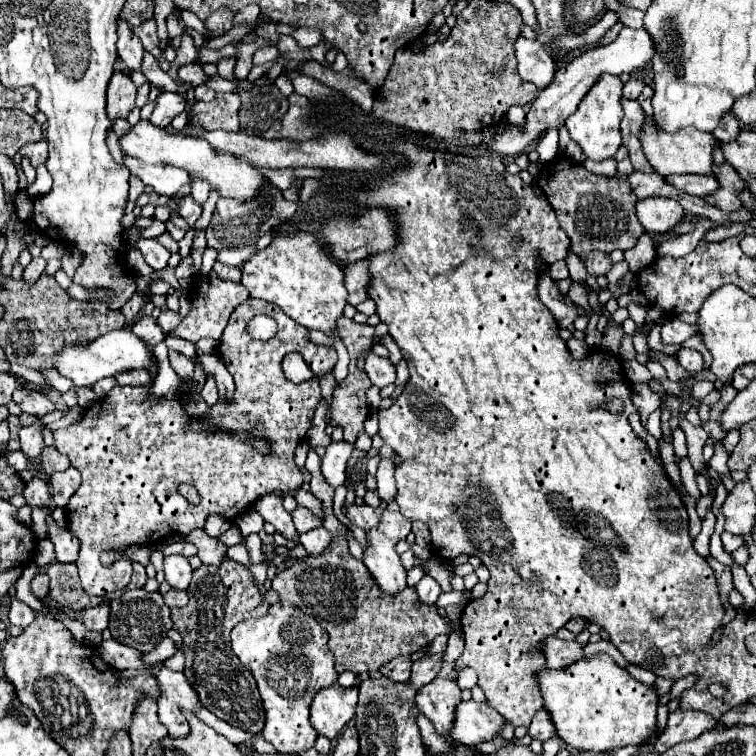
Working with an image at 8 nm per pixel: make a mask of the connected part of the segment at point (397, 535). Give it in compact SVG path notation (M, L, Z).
M391 501L385 509L385 513L381 515L381 521L375 529L371 529L371 533L367 533L367 539L369 539L369 549L365 551L365 557L363 557L363 563L365 567L369 569L373 581L377 583L379 591L385 593L385 595L397 595L401 593L403 589L407 589L407 583L405 583L405 569L399 561L399 555L395 551L395 545L399 539L407 537L411 531L411 521L405 519L399 511L399 507L395 505L395 501Z

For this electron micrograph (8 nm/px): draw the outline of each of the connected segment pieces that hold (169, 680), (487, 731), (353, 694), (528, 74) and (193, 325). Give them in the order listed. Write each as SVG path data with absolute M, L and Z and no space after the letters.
M163 667L157 673L157 681L161 687L161 697L157 701L159 721L167 727L171 739L187 737L189 735L189 723L183 715L183 709L191 711L191 713L197 713L199 709L203 709L199 695L187 683L187 679L181 671L171 671L171 669Z
M461 701L455 715L453 737L463 745L479 745L495 739L503 723L505 723L503 715L499 715L487 703L479 705L475 701L469 701L469 703Z
M331 685L325 691L319 691L311 703L311 725L319 735L325 735L327 739L335 739L339 731L349 723L349 719L355 715L355 705L357 705L357 687L341 687L341 685Z
M519 37L515 43L515 55L523 81L533 83L537 89L545 89L553 81L555 61L547 55L545 47L539 45L539 41Z
M213 271L207 273L207 275L193 275L193 277L197 277L197 279L209 279L209 283L203 281L201 287L197 287L195 295L191 295L193 297L191 299L193 307L191 307L189 314L175 329L171 329L167 336L180 337L194 344L203 337L219 339L221 333L223 333L223 329L225 329L225 325L228 323L231 313L233 313L233 309L237 305L241 305L249 297L249 293L247 293L247 289L243 289L241 283L231 283L231 281L217 279L217 275Z

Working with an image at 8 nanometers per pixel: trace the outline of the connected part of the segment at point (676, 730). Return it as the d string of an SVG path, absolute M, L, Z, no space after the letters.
M677 709L675 713L669 715L669 725L665 727L665 731L655 737L653 749L661 755L667 749L671 749L673 745L683 743L683 741L691 741L691 739L699 737L701 733L713 729L715 725L717 725L717 721L707 717L705 713Z

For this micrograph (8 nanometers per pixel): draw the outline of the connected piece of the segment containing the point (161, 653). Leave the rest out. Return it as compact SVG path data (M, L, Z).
M165 639L165 641L161 641L161 643L157 645L157 649L153 649L151 653L145 653L145 655L143 655L143 661L153 661L153 663L157 663L157 661L165 661L165 659L173 657L175 653L177 653L175 643L173 643L171 639Z

